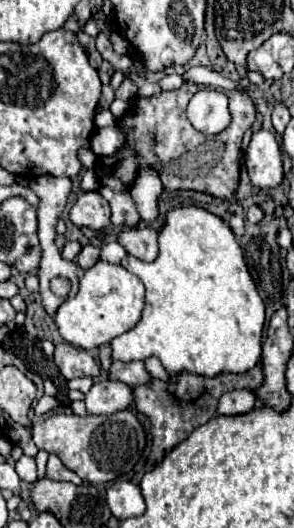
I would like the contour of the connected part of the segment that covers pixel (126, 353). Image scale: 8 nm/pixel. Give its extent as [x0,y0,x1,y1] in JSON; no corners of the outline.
[111,206,265,378]

